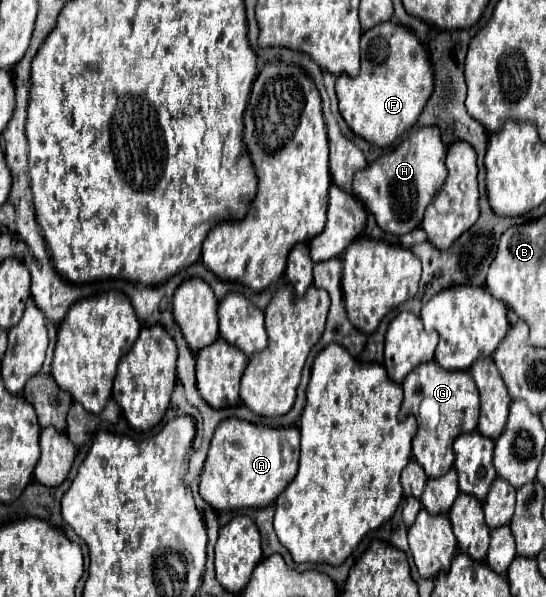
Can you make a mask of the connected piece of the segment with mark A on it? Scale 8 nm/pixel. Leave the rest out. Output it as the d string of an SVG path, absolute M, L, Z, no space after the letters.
M225 419L217 425L203 465L199 491L215 511L241 507L267 507L295 477L299 463L299 429L267 427L241 419Z

